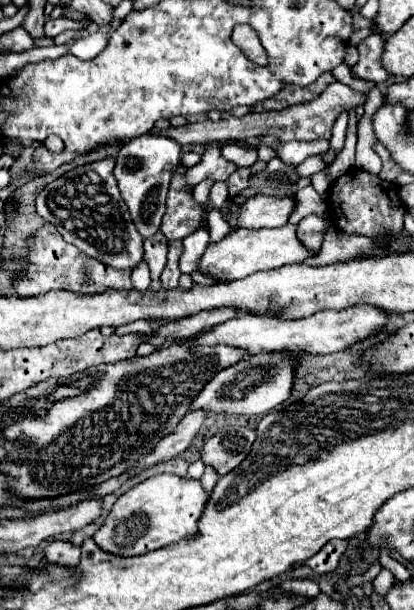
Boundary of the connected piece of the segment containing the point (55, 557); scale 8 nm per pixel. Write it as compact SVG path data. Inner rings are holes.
M51 541L45 547L45 557L49 559L49 563L57 563L57 565L73 567L73 563L79 563L79 555L81 555L81 547L69 541Z

